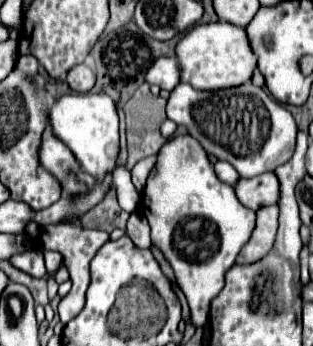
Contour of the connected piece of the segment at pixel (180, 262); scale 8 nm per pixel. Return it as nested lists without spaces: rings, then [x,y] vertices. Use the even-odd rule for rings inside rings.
[[[174,137],[164,143],[158,153],[158,163],[150,171],[148,183],[142,193],[142,213],[152,229],[152,243],[162,249],[164,257],[170,261],[176,283],[188,299],[190,305],[191,323],[196,329],[208,321],[208,309],[212,297],[220,293],[224,287],[224,273],[236,261],[236,255],[252,235],[252,225],[256,223],[256,213],[240,205],[236,201],[236,193],[230,185],[216,179],[212,163],[204,153],[202,145],[192,137]]]

